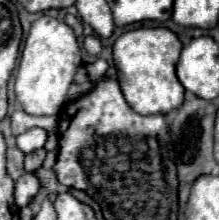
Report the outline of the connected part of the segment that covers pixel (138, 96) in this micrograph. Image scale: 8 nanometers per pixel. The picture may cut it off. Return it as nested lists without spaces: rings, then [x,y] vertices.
[[[136,28],[122,34],[114,42],[114,64],[118,70],[118,82],[124,86],[126,102],[138,114],[168,114],[184,102],[184,88],[176,78],[176,62],[180,58],[182,44],[168,28]]]

